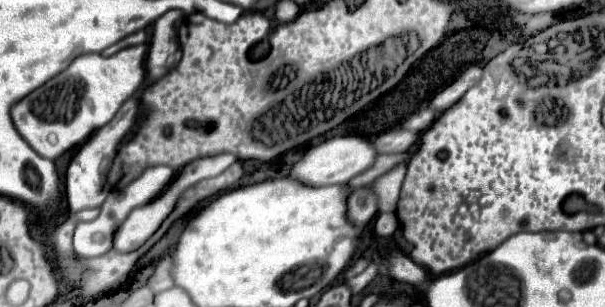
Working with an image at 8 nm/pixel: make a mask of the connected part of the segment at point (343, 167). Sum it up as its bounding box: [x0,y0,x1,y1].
[288,136,376,186]

